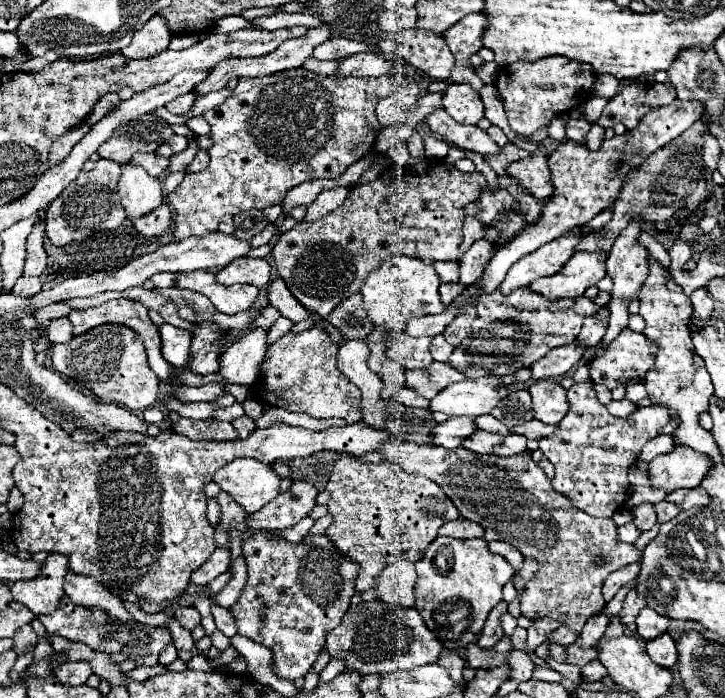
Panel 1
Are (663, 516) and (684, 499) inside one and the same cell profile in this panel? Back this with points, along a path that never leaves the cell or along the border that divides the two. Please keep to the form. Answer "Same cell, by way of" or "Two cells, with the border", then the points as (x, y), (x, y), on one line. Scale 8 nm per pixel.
Two cells, with the border (666, 499), (668, 502), (675, 504), (675, 507), (678, 507), (681, 511)

